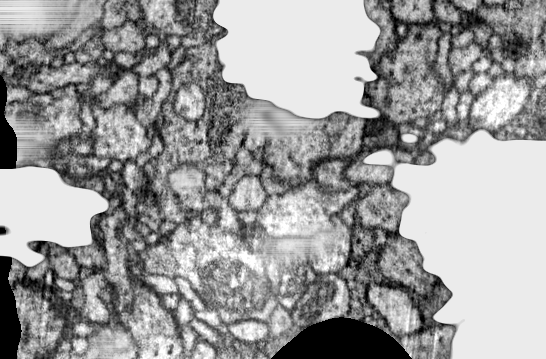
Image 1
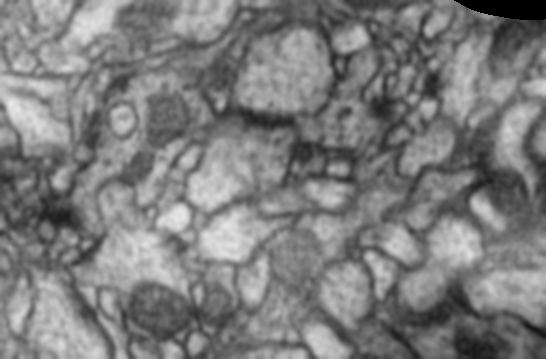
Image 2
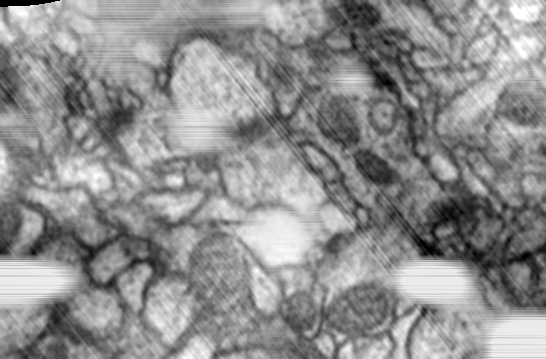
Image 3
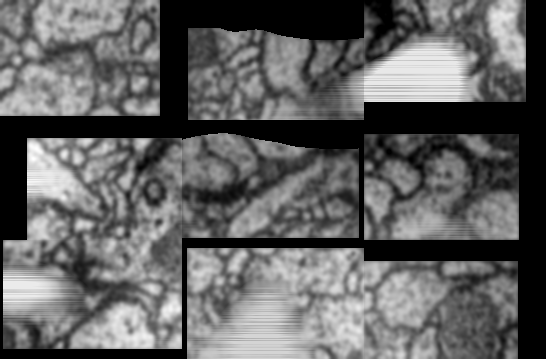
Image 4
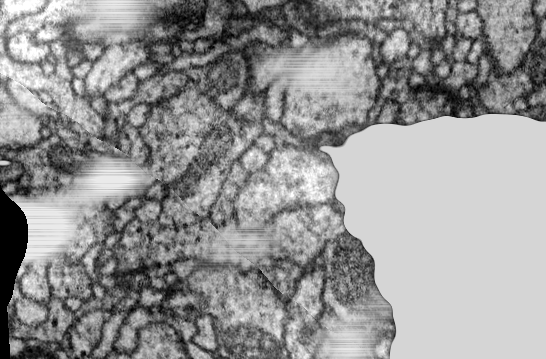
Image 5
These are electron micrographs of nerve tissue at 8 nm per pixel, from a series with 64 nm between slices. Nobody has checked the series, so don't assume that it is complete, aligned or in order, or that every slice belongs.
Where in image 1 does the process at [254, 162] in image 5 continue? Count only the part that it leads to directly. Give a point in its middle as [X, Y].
[256, 139]

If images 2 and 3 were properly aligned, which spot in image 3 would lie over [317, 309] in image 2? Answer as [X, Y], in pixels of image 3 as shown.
[201, 318]

